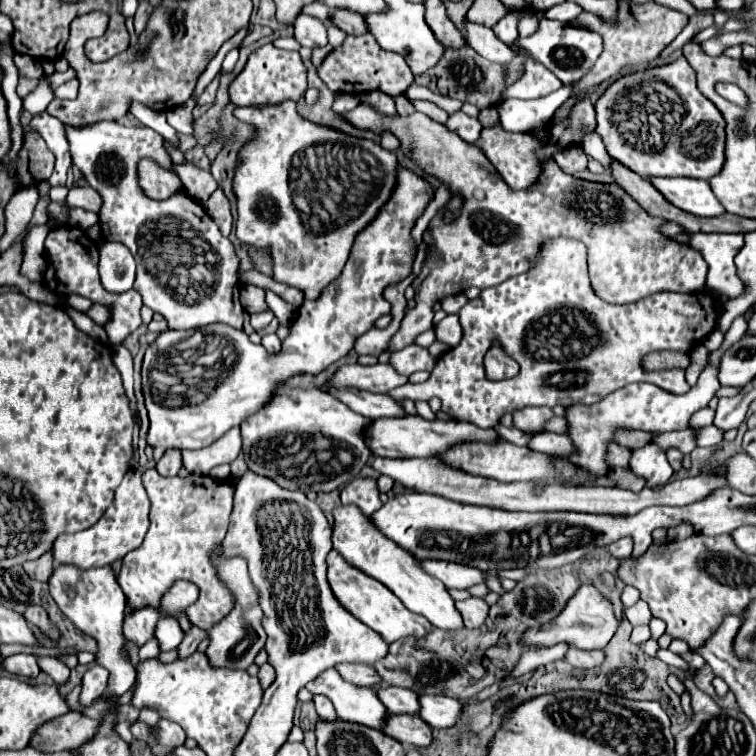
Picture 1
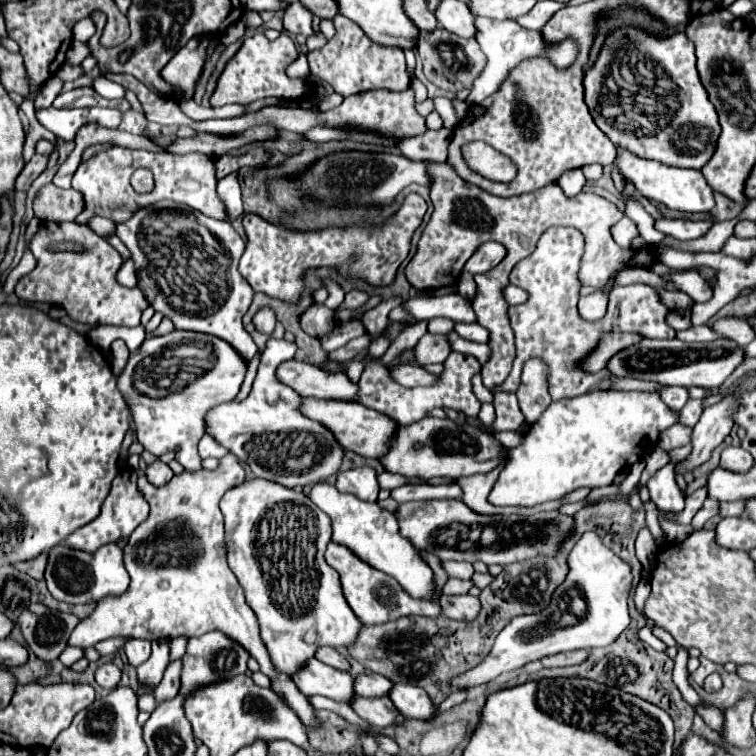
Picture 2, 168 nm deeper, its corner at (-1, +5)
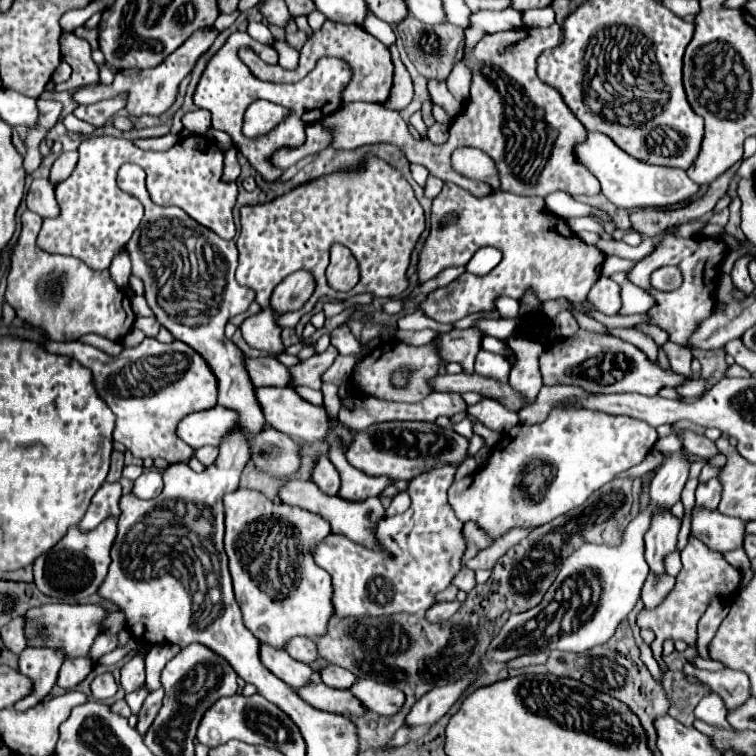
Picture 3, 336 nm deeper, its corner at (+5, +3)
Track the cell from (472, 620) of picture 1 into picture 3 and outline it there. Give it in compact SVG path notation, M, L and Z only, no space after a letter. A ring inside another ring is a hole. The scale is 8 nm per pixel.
M450 601L450 603L434 603L428 611L426 611L426 619L432 621L432 623L442 623L446 619L450 619L456 609L460 607L458 601Z

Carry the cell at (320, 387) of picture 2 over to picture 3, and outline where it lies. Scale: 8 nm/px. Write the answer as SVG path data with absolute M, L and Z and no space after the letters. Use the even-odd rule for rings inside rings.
M244 355L244 367L254 387L288 387L290 373L274 357L248 357Z

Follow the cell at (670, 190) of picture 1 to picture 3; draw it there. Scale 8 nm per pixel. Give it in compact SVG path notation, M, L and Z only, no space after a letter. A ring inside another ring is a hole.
M588 133L582 143L574 147L576 161L588 167L588 171L600 181L602 193L616 205L624 209L634 207L666 207L680 201L688 201L698 193L698 185L682 169L658 167L642 163L628 153L624 153L608 135Z

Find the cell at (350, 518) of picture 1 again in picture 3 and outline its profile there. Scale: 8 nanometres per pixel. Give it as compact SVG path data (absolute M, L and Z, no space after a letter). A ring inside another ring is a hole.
M286 479L280 489L278 489L278 497L282 503L286 505L296 505L296 507L304 507L308 511L314 511L318 515L322 515L324 519L330 521L332 525L332 533L342 533L346 535L348 539L364 545L364 547L378 547L376 545L376 537L372 535L372 527L384 517L384 507L380 503L378 497L370 497L366 501L360 501L360 503L348 503L340 497L332 497L332 495L326 495L322 493L316 483L312 481L302 481L302 479Z

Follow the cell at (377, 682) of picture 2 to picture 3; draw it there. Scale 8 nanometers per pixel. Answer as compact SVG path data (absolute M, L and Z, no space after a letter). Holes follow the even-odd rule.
M326 665L324 669L320 669L320 679L328 687L348 689L356 681L356 675L352 675L348 669L342 669L342 667L336 667L336 665Z

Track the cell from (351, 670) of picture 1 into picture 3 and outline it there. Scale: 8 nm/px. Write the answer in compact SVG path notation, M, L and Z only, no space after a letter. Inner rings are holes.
M296 637L296 639L288 641L284 645L284 651L292 659L302 661L302 663L312 663L318 657L318 651L316 651L316 645L312 643L312 639L304 639L304 637Z

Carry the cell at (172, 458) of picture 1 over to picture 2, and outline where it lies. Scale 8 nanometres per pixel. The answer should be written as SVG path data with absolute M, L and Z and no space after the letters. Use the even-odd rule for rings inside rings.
M156 459L154 463L148 465L146 475L148 475L150 483L154 483L154 485L164 485L164 483L168 483L168 481L174 477L172 469L168 467L168 463L164 463L164 461L160 461L160 459Z

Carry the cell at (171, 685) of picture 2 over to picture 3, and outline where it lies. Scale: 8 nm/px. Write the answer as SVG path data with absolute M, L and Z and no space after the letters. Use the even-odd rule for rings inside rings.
M158 689L158 691L154 691L154 693L150 693L150 695L146 697L146 701L144 701L144 705L142 705L140 713L138 713L138 723L136 723L136 729L140 731L142 737L146 735L148 727L150 727L152 721L154 721L154 717L158 715L158 711L160 711L160 707L162 707L162 697L164 697L164 691L162 691L162 689Z

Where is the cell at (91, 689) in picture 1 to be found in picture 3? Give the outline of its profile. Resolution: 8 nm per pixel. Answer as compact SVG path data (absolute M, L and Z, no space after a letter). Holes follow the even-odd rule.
M102 673L92 681L92 695L98 701L110 699L110 697L114 697L114 693L116 693L116 681L114 681L112 673Z

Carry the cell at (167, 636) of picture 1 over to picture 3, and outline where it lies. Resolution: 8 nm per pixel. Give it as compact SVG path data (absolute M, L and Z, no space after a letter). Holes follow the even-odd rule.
M142 687L142 689L138 689L138 691L134 691L134 693L128 693L128 695L126 695L126 703L130 705L132 715L138 715L138 711L140 711L140 707L142 707L142 703L144 703L146 695L148 695L148 689L146 689L146 687Z

